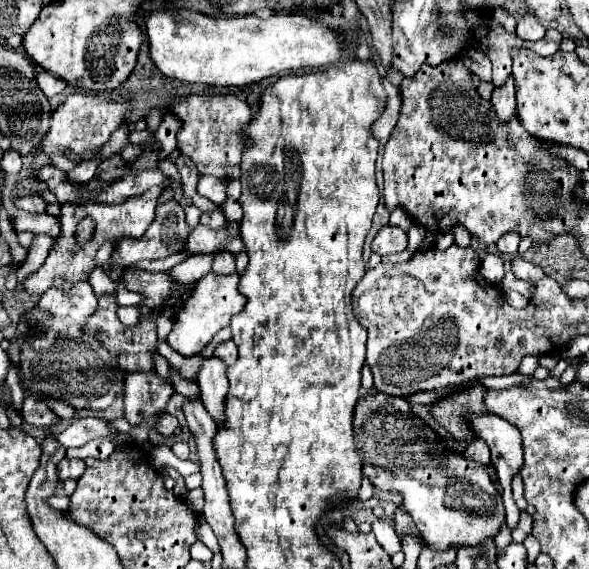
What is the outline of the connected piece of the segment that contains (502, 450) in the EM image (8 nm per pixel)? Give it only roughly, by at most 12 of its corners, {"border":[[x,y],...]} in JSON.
{"border":[[464,413],[490,447],[510,531],[521,513],[513,499],[514,473],[524,463],[520,433],[492,413]]}

